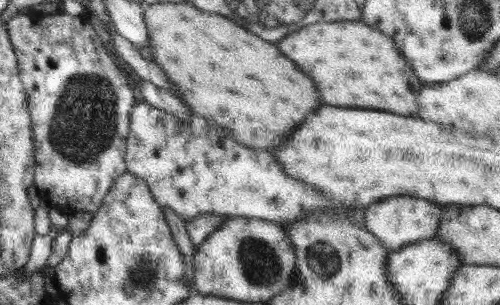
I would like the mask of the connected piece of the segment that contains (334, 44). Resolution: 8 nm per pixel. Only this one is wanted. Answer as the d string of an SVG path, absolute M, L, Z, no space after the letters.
M361 20L319 22L301 28L275 44L281 54L297 62L297 66L313 78L323 104L391 110L393 114L403 116L419 108L415 96L421 90L421 82L411 72L410 63L395 50L391 38Z

